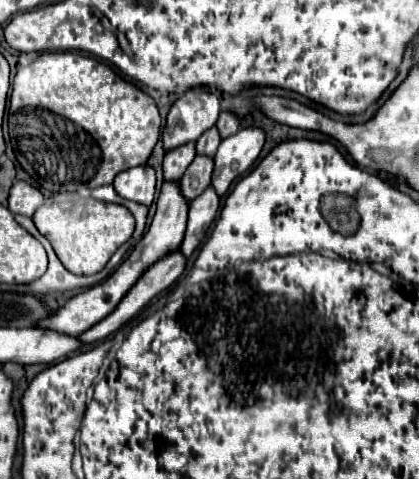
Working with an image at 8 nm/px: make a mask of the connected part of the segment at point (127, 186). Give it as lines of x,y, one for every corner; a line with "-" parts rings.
139,165
115,177
113,187
123,199
151,205
155,199
155,171
149,165

